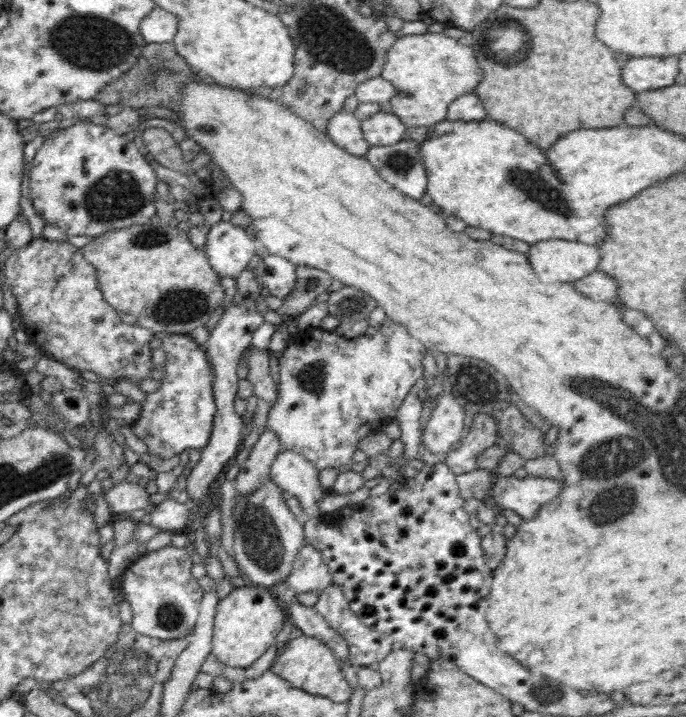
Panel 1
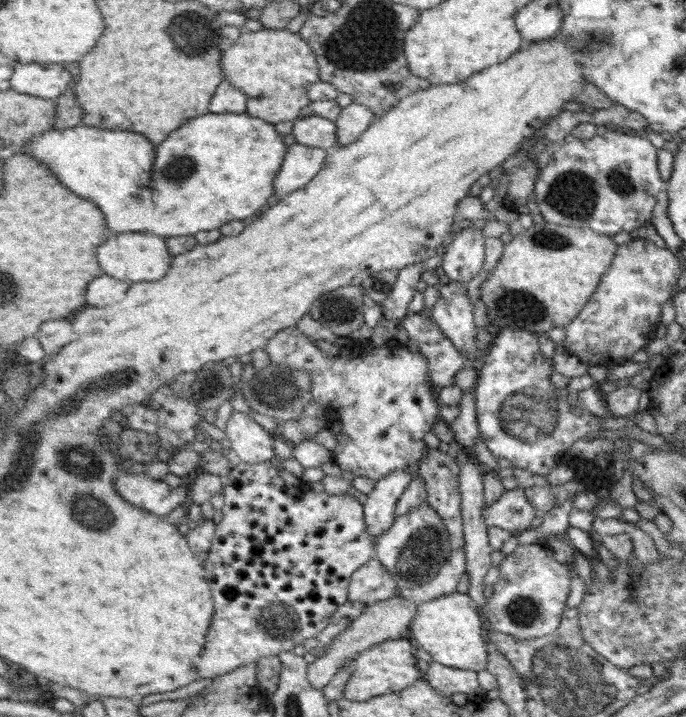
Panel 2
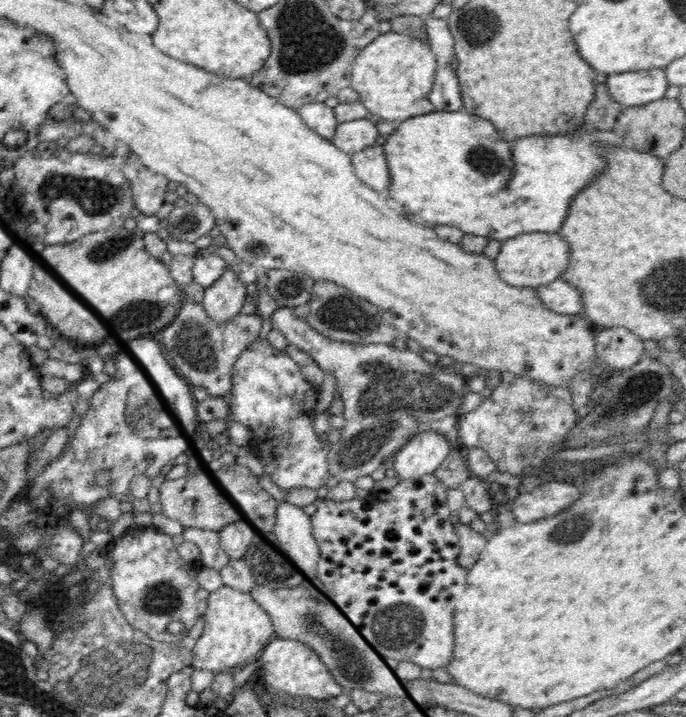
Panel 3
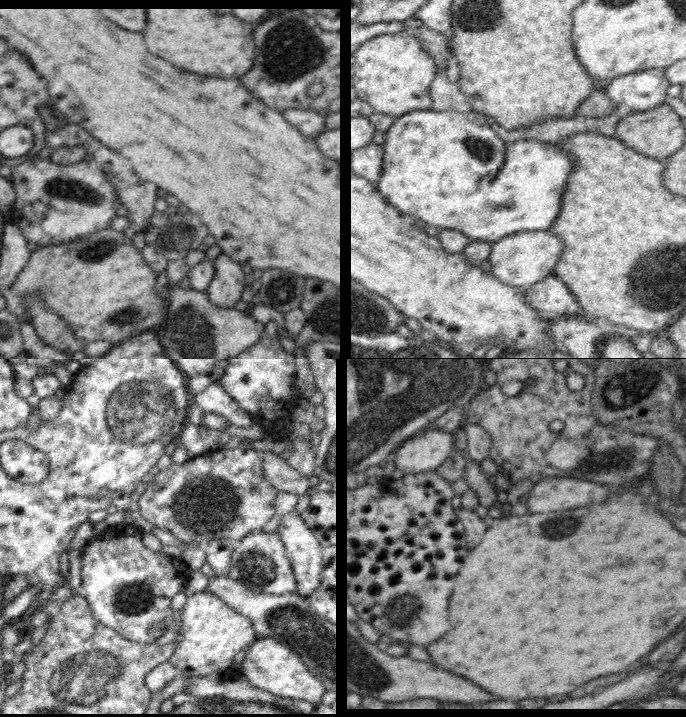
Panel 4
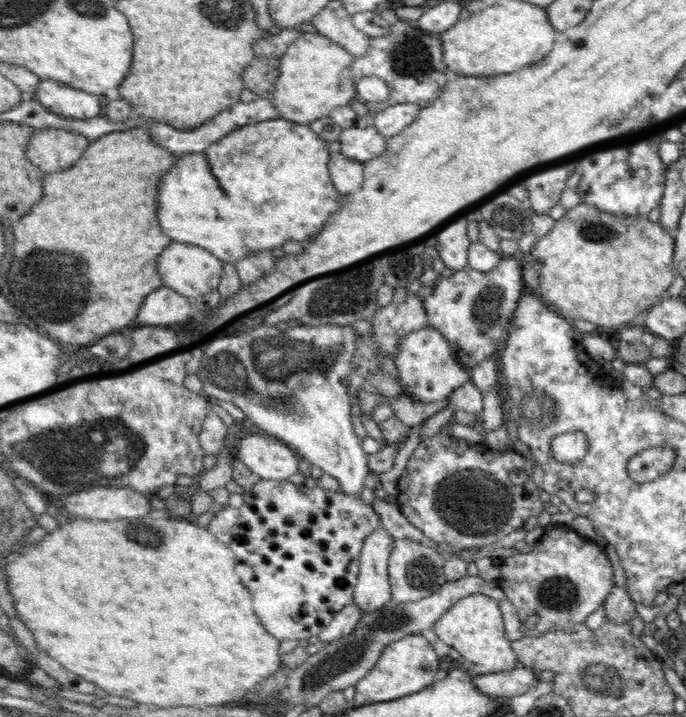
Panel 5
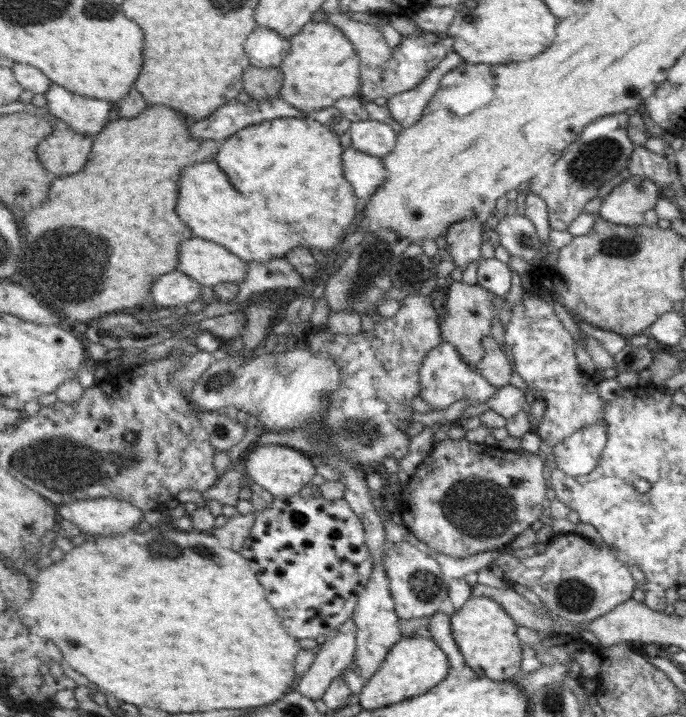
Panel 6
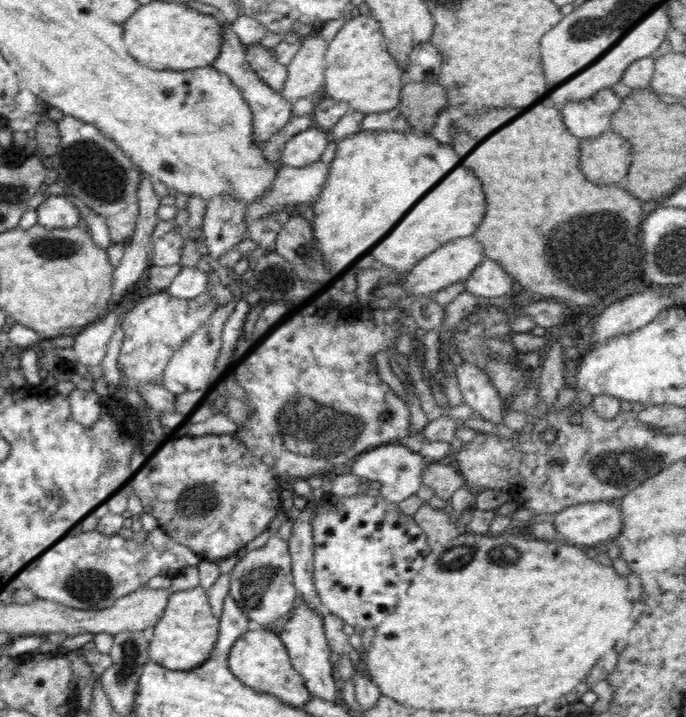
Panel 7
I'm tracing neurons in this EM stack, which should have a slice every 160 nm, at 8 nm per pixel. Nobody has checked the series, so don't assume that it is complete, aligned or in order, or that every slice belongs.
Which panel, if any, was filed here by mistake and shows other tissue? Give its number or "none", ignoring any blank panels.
none

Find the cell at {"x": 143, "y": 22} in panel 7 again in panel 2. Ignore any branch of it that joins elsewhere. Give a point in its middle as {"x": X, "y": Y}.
{"x": 474, "y": 29}

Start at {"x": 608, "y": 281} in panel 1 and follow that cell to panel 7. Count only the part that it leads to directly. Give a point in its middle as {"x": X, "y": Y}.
{"x": 490, "y": 280}

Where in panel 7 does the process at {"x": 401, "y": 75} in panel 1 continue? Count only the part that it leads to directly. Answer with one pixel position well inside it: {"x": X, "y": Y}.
{"x": 359, "y": 70}

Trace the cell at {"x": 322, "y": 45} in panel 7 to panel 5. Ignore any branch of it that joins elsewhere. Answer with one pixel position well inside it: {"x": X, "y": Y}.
{"x": 333, "y": 22}

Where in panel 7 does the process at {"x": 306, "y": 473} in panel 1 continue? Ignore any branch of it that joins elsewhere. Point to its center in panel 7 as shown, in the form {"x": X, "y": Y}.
{"x": 303, "y": 635}

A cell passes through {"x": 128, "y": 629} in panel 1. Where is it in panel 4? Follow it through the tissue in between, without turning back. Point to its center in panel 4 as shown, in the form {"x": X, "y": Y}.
{"x": 81, "y": 668}

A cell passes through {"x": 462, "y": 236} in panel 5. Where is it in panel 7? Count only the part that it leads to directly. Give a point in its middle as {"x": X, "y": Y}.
{"x": 225, "y": 225}

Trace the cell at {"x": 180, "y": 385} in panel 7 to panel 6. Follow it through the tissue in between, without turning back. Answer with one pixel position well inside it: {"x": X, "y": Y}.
{"x": 494, "y": 367}

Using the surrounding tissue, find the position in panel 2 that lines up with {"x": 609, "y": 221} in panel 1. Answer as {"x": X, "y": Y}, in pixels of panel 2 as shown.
{"x": 76, "y": 221}

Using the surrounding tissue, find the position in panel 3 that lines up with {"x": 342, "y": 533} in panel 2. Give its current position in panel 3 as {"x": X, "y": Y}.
{"x": 335, "y": 540}

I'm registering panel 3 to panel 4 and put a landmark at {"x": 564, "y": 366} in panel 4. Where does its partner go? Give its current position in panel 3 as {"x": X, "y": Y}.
{"x": 557, "y": 377}

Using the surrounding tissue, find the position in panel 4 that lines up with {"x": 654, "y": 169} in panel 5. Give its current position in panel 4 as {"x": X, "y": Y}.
{"x": 20, "y": 196}

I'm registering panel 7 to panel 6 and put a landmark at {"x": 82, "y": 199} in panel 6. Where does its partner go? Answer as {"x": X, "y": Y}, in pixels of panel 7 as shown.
{"x": 598, "y": 194}

